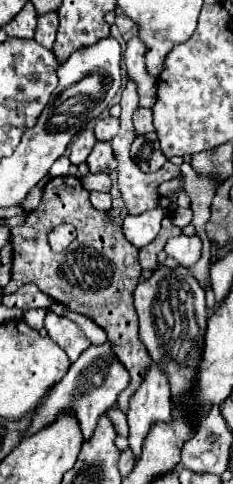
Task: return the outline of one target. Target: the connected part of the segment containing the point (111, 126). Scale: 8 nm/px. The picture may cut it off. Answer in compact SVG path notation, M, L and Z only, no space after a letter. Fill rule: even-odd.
M107 116L95 124L95 136L97 136L97 140L103 140L103 142L111 140L117 134L117 130L119 130L119 120L111 118L111 116Z

